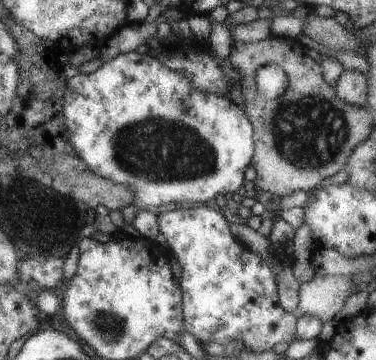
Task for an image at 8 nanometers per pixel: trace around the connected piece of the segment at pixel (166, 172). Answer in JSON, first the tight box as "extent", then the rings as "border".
{"extent":[62,50,254,212],"border":[[[133,50],[118,54],[101,64],[98,69],[88,75],[77,74],[66,81],[65,90],[62,94],[62,117],[64,129],[67,133],[67,142],[77,155],[78,159],[96,177],[107,179],[107,182],[126,186],[132,196],[132,205],[138,212],[148,211],[153,207],[167,205],[169,203],[187,203],[190,205],[203,205],[216,195],[224,197],[232,195],[241,188],[244,180],[244,169],[251,165],[254,155],[253,131],[251,123],[246,119],[240,107],[227,99],[214,94],[201,94],[194,91],[187,79],[178,72],[163,68],[155,58],[151,58],[147,53],[138,55]]]}

